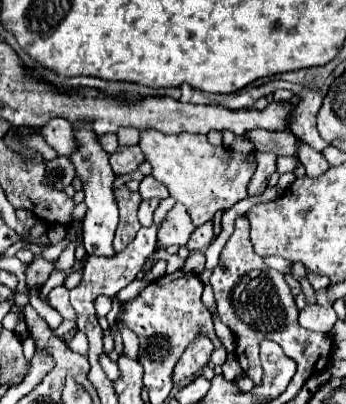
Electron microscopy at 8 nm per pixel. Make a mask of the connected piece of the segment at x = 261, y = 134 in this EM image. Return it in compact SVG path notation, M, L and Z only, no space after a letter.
M255 129L245 133L255 145L257 151L269 151L277 155L297 155L299 139L291 131L267 131L267 129Z

